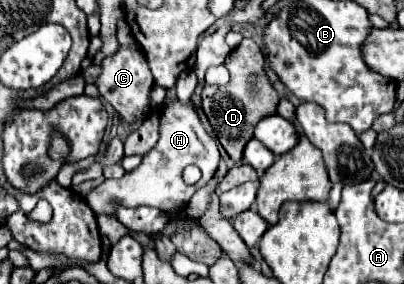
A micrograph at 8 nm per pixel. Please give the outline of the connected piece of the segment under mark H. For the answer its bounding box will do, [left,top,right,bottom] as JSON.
[85,98,219,216]

